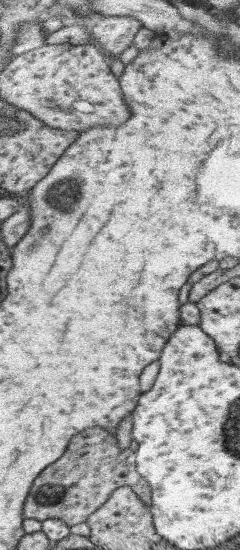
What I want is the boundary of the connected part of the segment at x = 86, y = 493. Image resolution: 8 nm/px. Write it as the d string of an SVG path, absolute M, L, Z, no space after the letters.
M103 427L87 428L70 440L63 456L49 464L33 482L33 486L24 501L23 516L43 522L47 518L59 518L70 527L86 522L115 488L128 486L133 492L151 506L150 484L141 478L135 468L135 459L130 448L121 450L117 439Z

